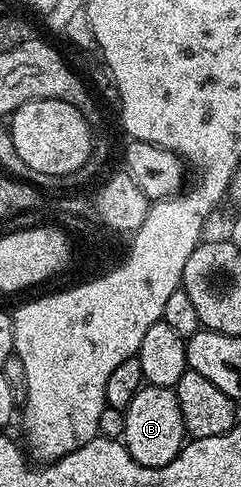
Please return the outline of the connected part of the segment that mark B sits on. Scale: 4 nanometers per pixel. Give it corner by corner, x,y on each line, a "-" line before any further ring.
146,384
131,399
131,403
123,410
125,414
125,450
143,467
163,467
171,463
181,453
181,446
187,440
183,427
183,415
179,411
179,399
173,389

